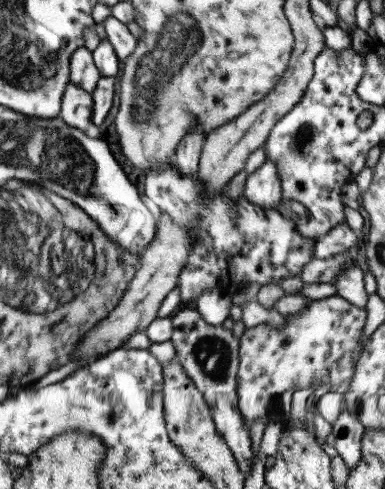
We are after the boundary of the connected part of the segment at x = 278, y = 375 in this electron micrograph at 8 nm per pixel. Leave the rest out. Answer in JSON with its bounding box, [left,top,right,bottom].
[237,295,366,426]

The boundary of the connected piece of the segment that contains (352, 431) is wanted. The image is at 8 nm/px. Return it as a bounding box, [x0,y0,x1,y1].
[331,405,363,469]

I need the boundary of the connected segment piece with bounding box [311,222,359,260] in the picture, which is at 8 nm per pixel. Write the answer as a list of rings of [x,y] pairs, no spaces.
[[[345,222],[337,224],[328,234],[314,242],[313,248],[315,249],[313,249],[311,257],[319,258],[319,260],[331,258],[333,254],[339,254],[343,250],[355,248],[358,239],[358,233],[350,229]]]

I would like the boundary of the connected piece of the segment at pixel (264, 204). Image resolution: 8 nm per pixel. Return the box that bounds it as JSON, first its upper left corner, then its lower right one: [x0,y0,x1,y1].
[242,161,281,210]

